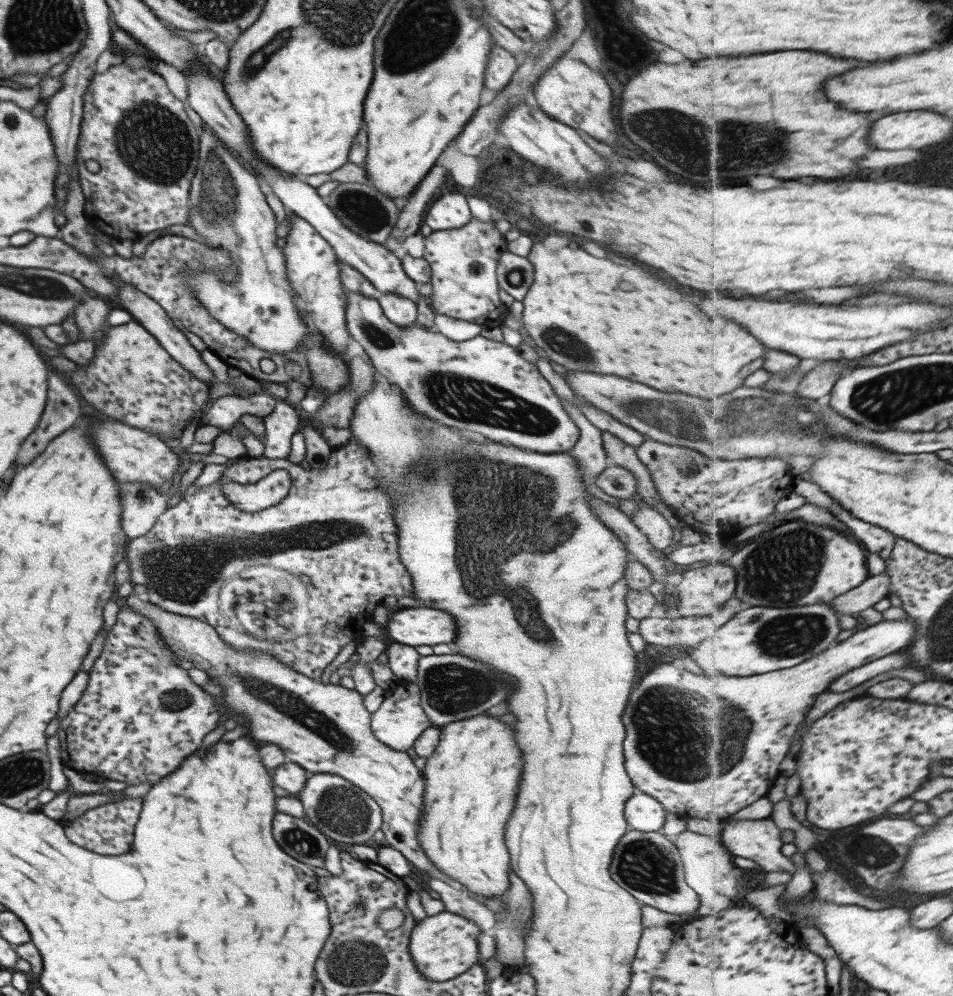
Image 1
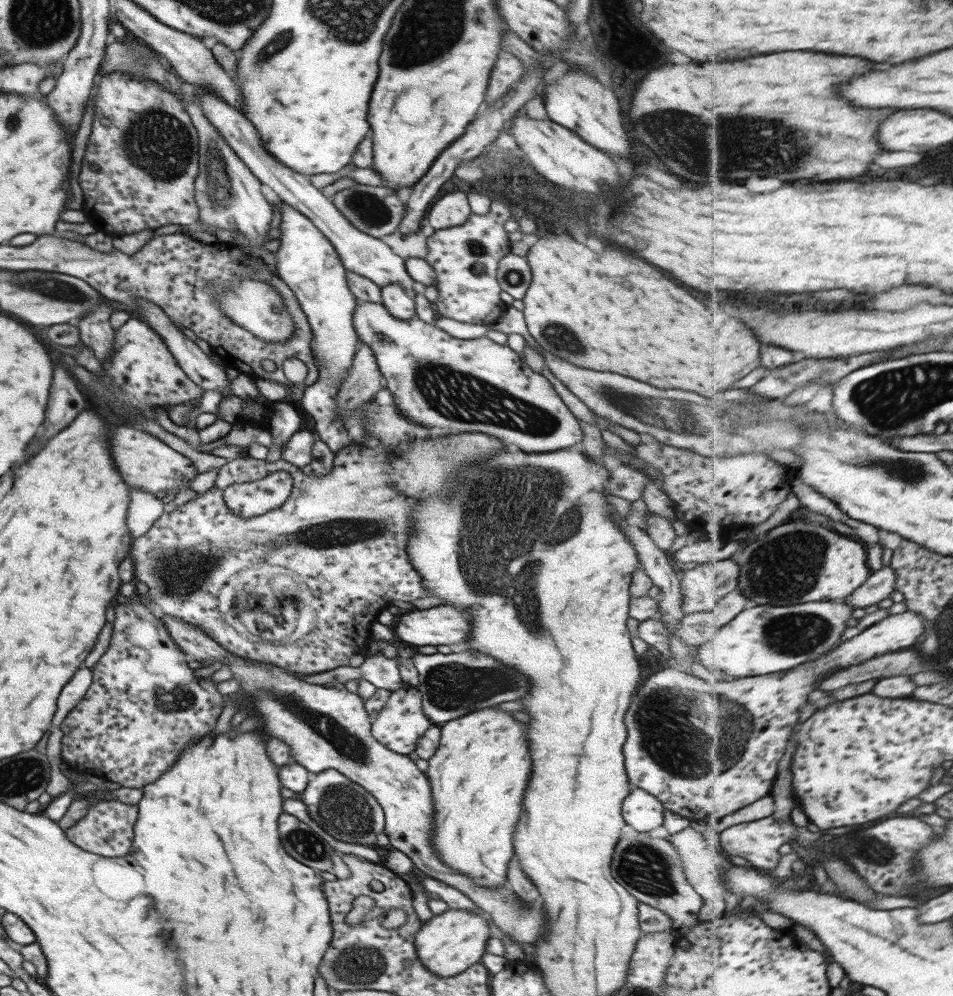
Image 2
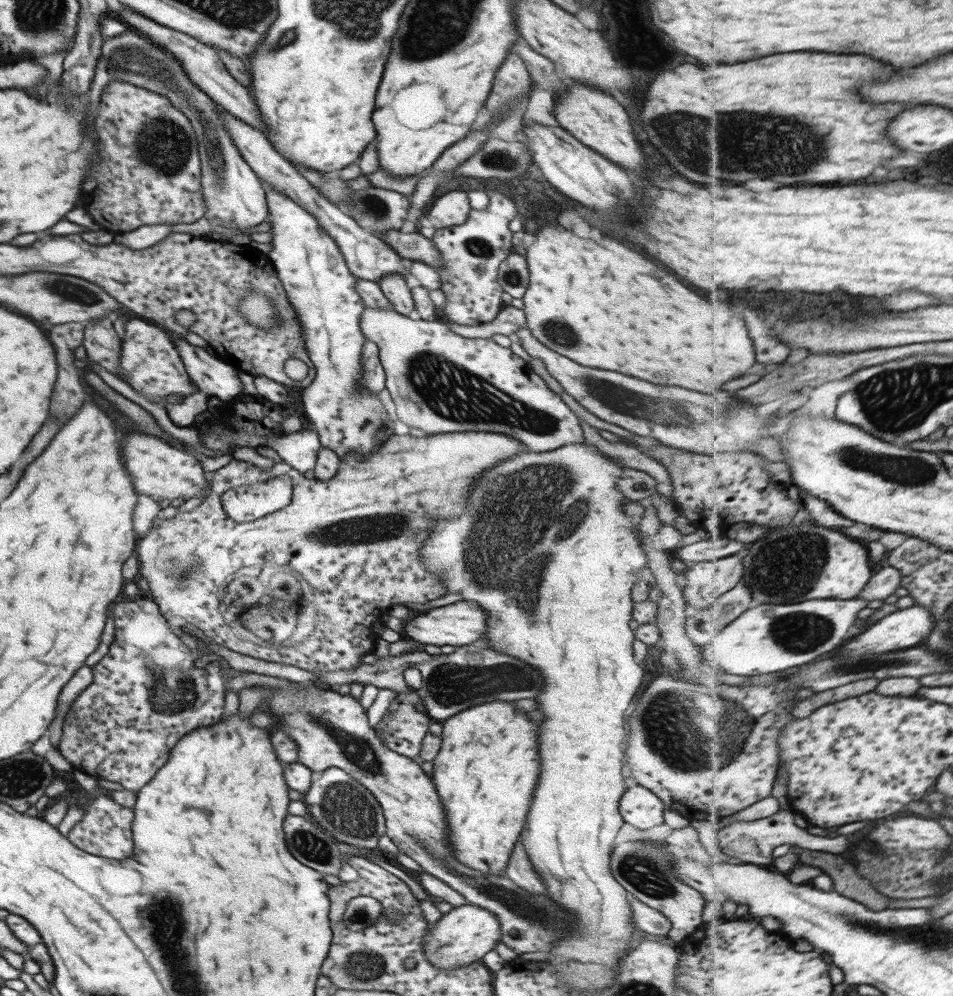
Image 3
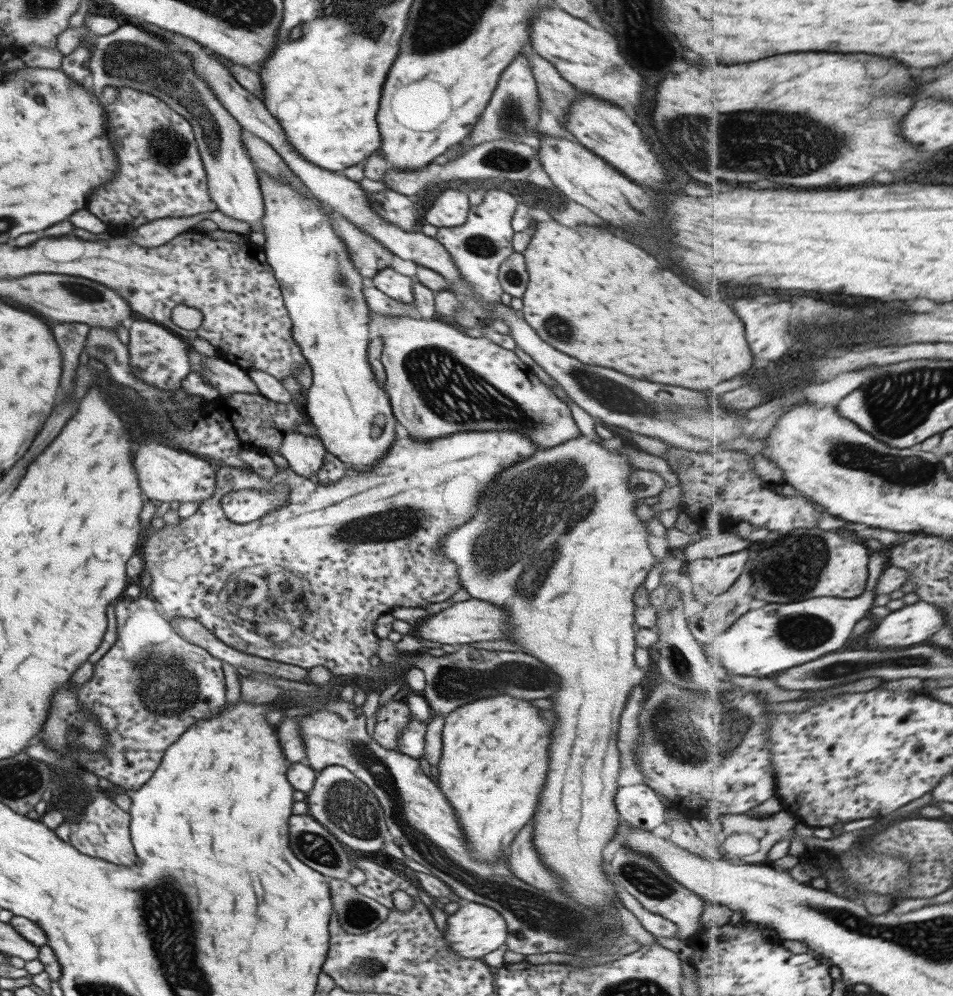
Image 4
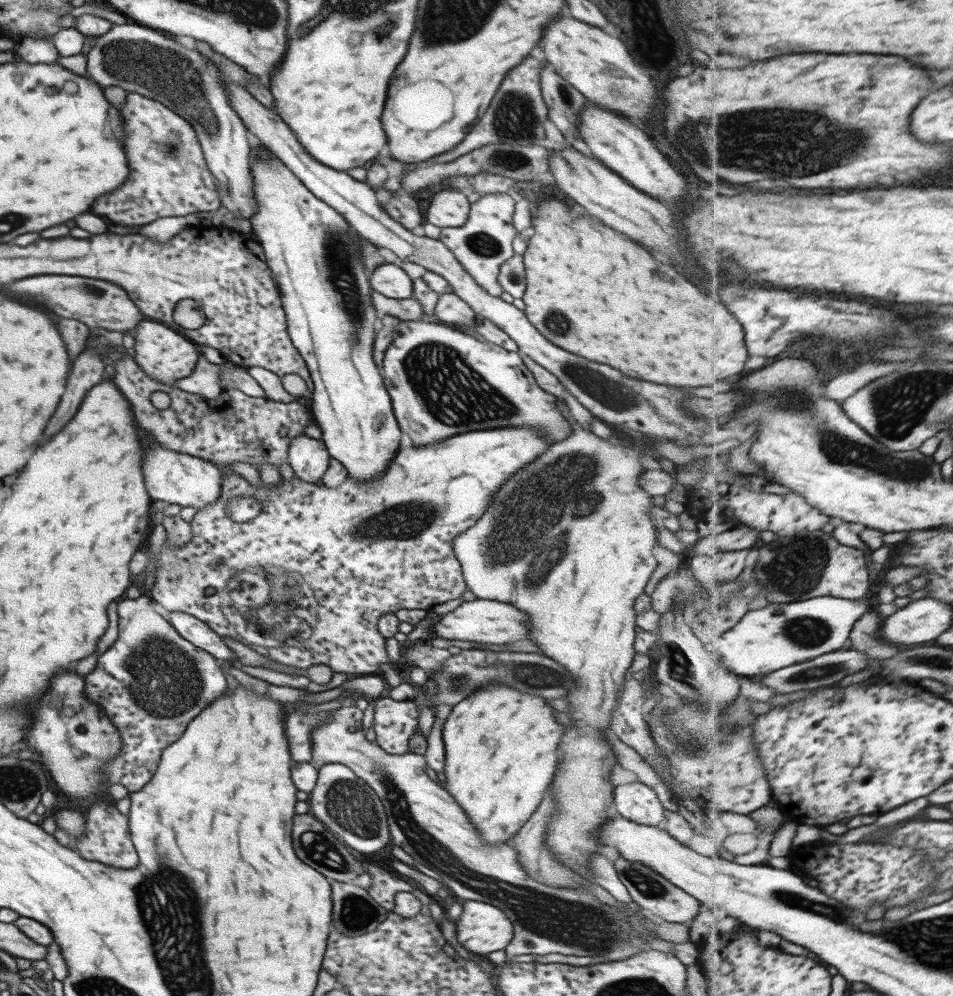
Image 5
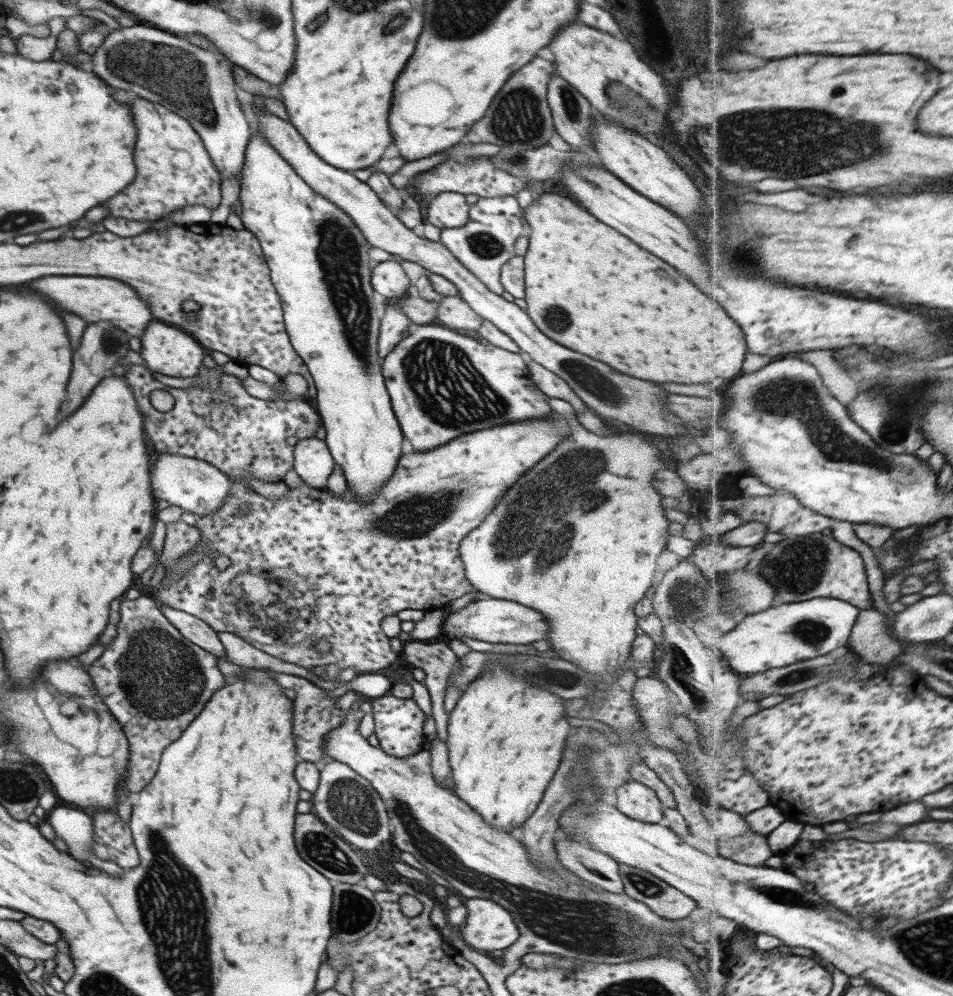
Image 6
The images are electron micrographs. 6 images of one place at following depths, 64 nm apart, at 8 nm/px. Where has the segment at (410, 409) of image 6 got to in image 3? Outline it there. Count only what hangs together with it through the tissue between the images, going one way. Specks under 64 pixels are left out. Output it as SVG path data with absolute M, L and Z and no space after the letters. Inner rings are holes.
M365 306L359 315L359 330L366 340L377 344L378 359L384 372L384 389L388 391L393 403L394 415L411 428L421 428L427 434L467 432L467 430L497 432L511 436L513 440L525 446L525 451L531 452L545 452L565 444L584 442L578 418L561 401L559 395L551 391L545 382L531 371L527 362L513 354L510 348L499 346L490 338L470 339L457 336L447 328L441 318L427 321L416 316L401 316L390 309Z

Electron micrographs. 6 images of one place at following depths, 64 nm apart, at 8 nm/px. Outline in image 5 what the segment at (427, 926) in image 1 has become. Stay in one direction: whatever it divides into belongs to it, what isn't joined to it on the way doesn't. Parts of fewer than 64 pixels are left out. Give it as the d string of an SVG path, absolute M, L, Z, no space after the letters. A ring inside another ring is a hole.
M479 900L460 901L461 915L454 921L458 944L475 957L505 949L512 938L513 926L502 910Z

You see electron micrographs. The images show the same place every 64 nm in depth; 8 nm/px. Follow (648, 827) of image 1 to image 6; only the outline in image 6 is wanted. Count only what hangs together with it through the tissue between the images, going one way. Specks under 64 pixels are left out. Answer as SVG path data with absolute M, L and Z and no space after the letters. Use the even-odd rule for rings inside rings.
M630 781L614 790L615 808L629 818L658 824L662 819L662 804L656 794L644 784Z

